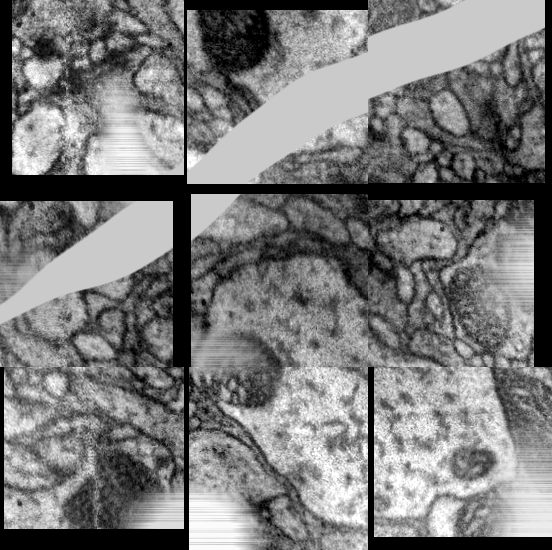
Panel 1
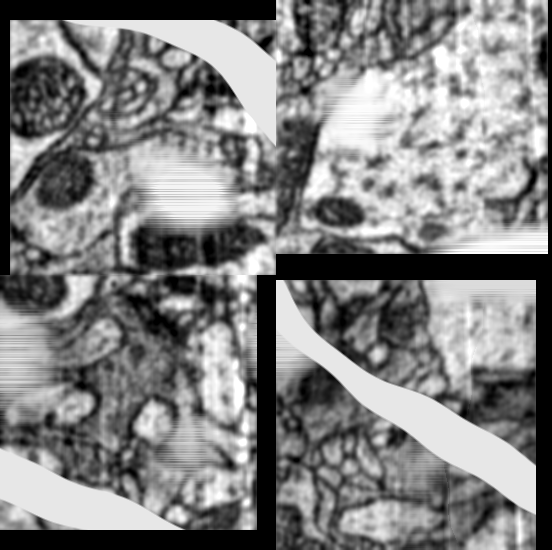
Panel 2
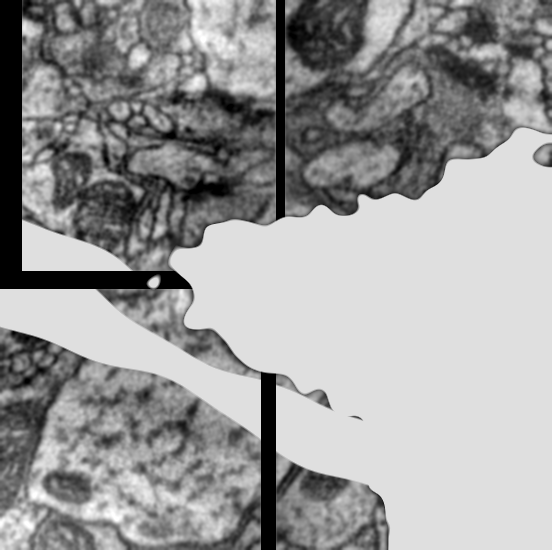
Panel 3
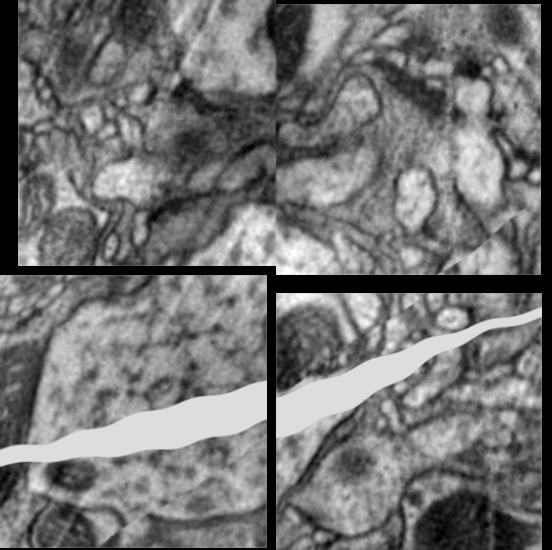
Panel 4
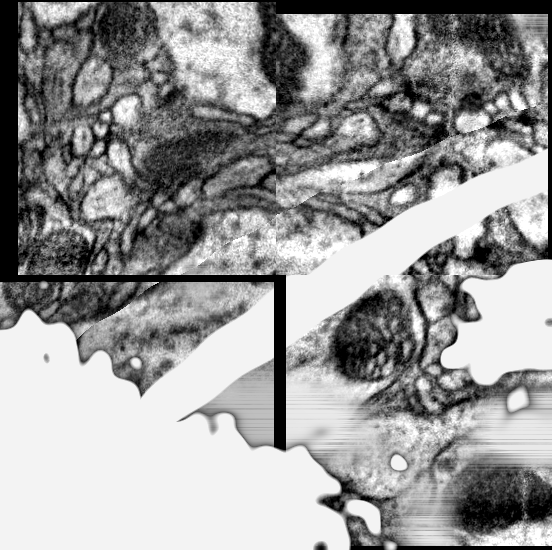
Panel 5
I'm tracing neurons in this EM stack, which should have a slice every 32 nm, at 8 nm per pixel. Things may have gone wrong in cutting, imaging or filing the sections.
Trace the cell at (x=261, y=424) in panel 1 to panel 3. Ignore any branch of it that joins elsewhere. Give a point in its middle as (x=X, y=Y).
(x=168, y=439)

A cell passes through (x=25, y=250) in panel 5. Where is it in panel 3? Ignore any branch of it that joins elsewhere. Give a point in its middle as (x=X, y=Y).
(x=87, y=205)

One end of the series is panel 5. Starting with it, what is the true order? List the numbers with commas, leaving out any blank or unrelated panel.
5, 1, 4, 3, 2

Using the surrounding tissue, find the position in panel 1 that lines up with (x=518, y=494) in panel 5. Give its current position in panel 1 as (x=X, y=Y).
(x=101, y=500)

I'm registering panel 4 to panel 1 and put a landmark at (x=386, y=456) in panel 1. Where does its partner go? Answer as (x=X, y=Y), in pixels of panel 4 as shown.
(x=168, y=471)

